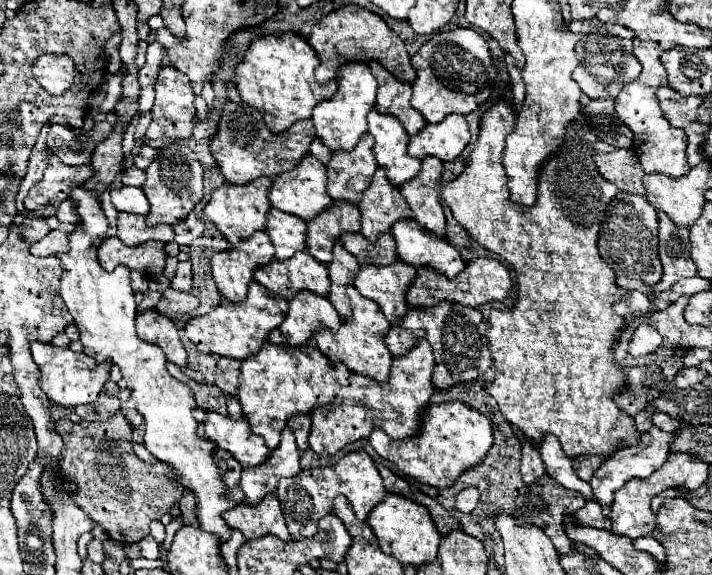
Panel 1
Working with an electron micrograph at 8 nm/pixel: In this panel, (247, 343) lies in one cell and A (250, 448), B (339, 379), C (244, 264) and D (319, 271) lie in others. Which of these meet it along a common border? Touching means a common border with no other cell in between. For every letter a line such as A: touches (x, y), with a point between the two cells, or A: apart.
A: apart
B: touches (256, 351)
C: touches (242, 299)
D: touches (270, 291)

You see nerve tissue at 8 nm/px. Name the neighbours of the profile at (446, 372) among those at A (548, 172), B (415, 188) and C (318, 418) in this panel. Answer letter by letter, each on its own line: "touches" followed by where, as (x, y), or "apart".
A: touches (487, 338)
B: apart
C: touches (432, 354)

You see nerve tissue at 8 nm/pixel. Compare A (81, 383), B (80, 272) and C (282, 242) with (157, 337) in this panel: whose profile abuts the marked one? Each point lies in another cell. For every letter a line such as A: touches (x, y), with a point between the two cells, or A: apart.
A: apart
B: touches (146, 341)
C: apart

